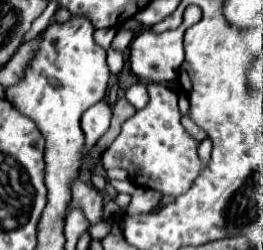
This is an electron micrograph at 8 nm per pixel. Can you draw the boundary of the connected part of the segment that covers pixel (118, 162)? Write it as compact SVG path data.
M149 83L149 103L143 109L137 109L135 115L123 123L119 137L103 151L101 163L105 169L111 169L111 167L127 169L129 179L135 185L161 191L167 197L177 197L181 191L187 191L187 187L191 187L193 179L201 173L201 167L205 167L205 163L197 157L197 147L199 147L199 141L193 139L181 125L177 93L161 83Z

